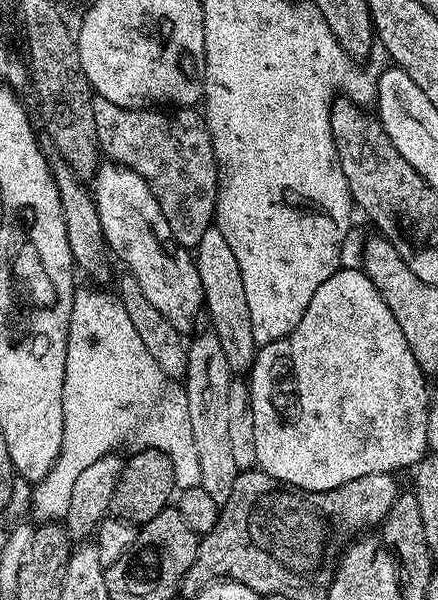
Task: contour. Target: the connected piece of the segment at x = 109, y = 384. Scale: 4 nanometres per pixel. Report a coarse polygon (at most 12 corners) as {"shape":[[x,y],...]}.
{"shape":[[75,289],[64,440],[28,499],[62,522],[84,468],[134,426],[174,454],[181,389],[140,336],[102,334],[102,298]]}

